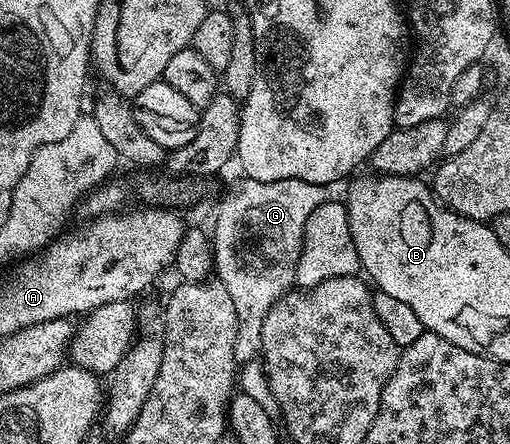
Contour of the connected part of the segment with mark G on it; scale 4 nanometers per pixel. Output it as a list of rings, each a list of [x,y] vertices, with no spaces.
[[[247,177],[239,180],[219,206],[211,241],[214,271],[235,305],[235,358],[244,364],[261,353],[266,312],[296,281],[306,222],[311,212],[327,200],[327,192],[324,187],[305,180],[263,182]]]

